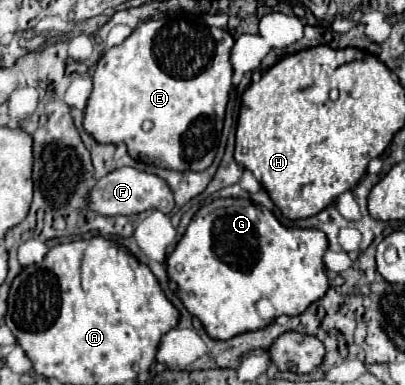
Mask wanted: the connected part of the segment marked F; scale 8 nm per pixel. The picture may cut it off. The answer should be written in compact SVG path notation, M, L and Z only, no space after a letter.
M121 167L121 169L107 173L105 177L101 177L95 183L95 187L87 193L85 199L87 199L87 205L91 211L95 211L99 215L107 215L107 217L111 217L111 215L133 215L133 213L141 213L147 209L159 209L163 213L171 213L171 209L175 207L173 193L161 177L133 169L133 167Z

